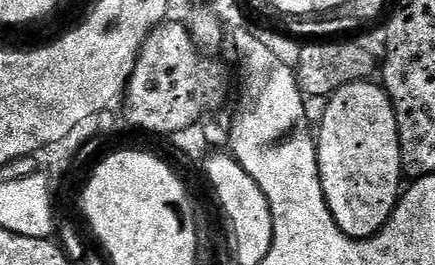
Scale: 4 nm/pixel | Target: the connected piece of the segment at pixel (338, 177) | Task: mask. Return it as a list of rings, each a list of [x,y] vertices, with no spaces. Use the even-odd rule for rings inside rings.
[[[366,80],[364,82],[352,82],[345,87],[339,88],[329,95],[324,103],[324,110],[320,122],[315,126],[315,145],[317,148],[317,167],[319,168],[319,180],[321,181],[321,191],[325,197],[325,203],[329,209],[329,215],[333,222],[349,238],[371,238],[380,232],[391,212],[397,207],[397,200],[403,190],[403,171],[401,169],[401,149],[397,143],[397,121],[393,115],[393,103],[385,94],[384,89],[376,81]]]

